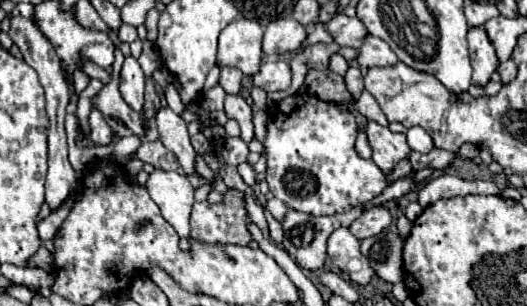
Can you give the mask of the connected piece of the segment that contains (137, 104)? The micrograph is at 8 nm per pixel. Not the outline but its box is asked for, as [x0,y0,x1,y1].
[119,56,147,124]

